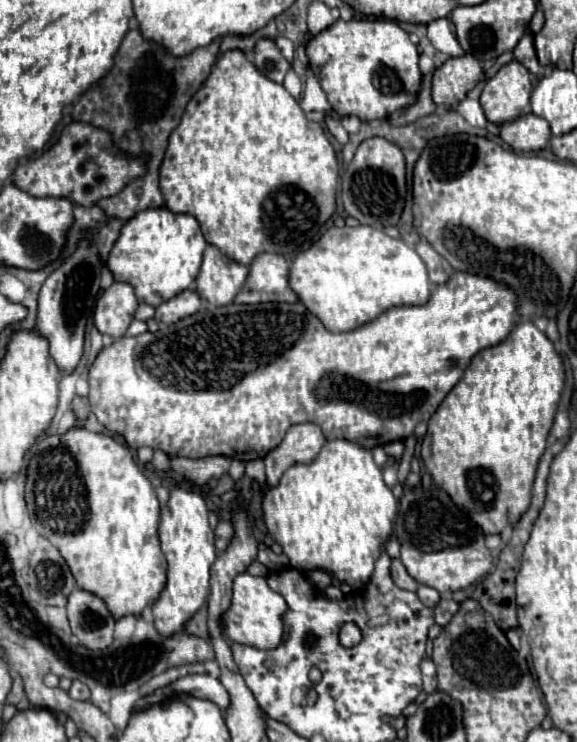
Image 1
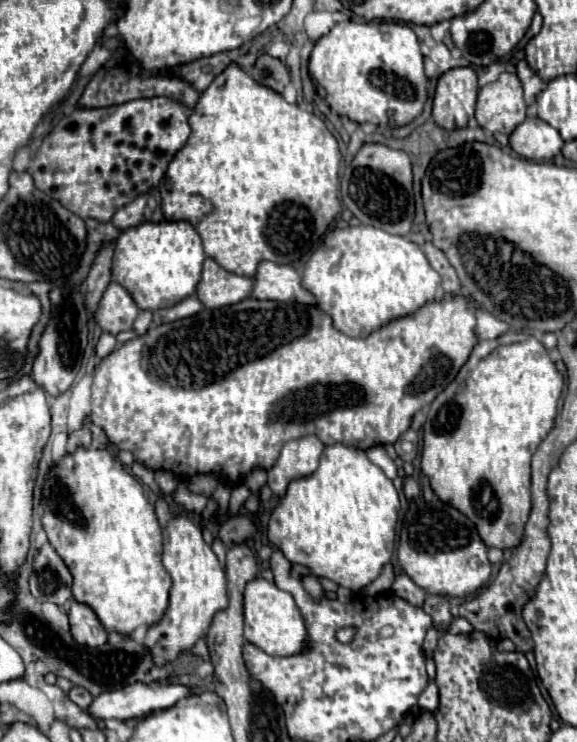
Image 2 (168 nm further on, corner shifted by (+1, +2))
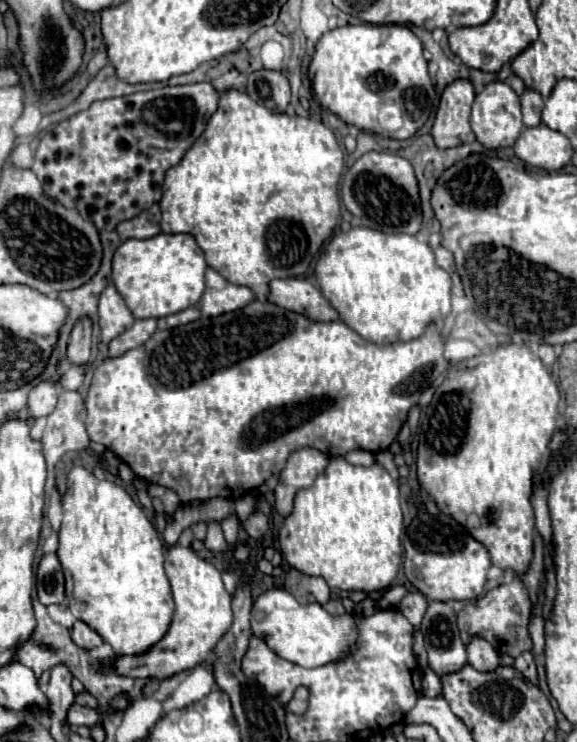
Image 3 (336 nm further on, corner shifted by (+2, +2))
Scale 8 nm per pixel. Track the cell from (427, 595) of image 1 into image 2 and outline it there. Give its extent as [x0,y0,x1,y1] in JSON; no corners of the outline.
[422,594,452,632]

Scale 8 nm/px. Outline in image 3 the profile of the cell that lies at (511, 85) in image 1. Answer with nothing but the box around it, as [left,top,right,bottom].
[471,80,523,148]

